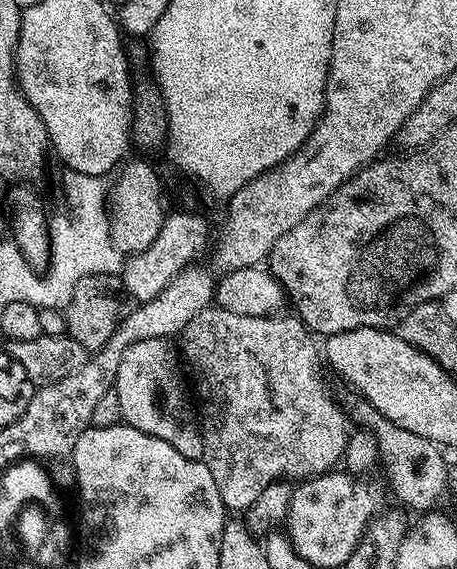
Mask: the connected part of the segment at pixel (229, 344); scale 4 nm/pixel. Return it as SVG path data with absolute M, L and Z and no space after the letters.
M206 309L199 312L179 335L182 351L180 351L180 354L183 359L183 354L185 354L185 359L189 362L189 367L193 370L194 377L198 379L197 395L201 398L199 426L203 437L203 445L205 446L203 462L207 465L207 469L211 469L211 477L215 477L215 489L219 489L219 497L223 501L223 505L233 513L248 512L249 506L259 498L259 493L263 493L263 489L267 489L267 485L284 480L286 477L293 481L301 481L314 475L327 475L345 457L345 446L348 445L350 432L348 430L345 431L344 413L337 408L336 401L329 396L329 391L325 388L325 379L321 376L320 367L323 359L319 354L318 344L317 347L313 344L314 336L300 318L292 319L291 316L285 314L244 315L243 313L231 313L220 309Z

